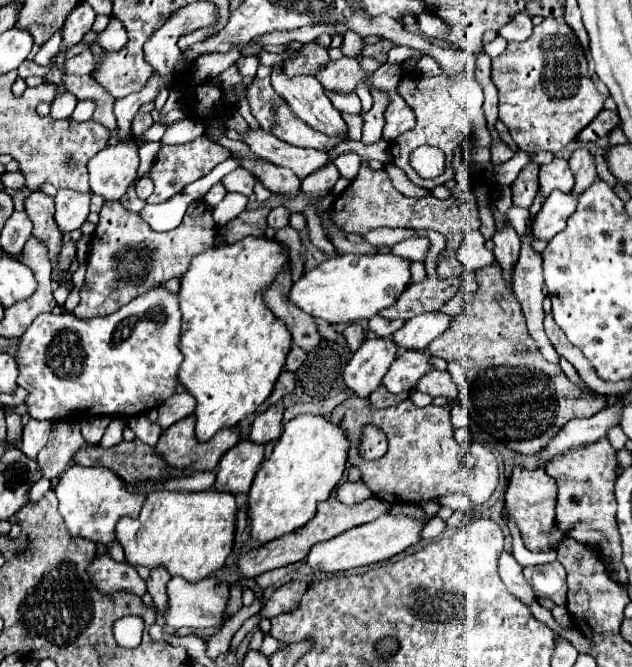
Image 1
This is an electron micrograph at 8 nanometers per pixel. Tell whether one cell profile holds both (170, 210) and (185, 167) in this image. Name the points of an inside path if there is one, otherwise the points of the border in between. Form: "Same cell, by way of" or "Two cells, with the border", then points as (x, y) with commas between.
Two cells, with the border (147, 204), (164, 203), (179, 191), (182, 191), (189, 183), (194, 183), (197, 179), (201, 179), (202, 176), (208, 175), (219, 163), (230, 158)

